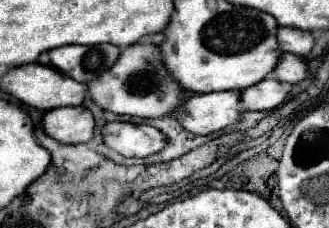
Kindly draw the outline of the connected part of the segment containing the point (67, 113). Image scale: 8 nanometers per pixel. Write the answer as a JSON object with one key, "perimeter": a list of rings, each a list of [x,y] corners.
{"perimeter":[[[84,106],[58,108],[44,114],[44,130],[48,136],[66,144],[84,144],[94,138],[96,120]]]}

